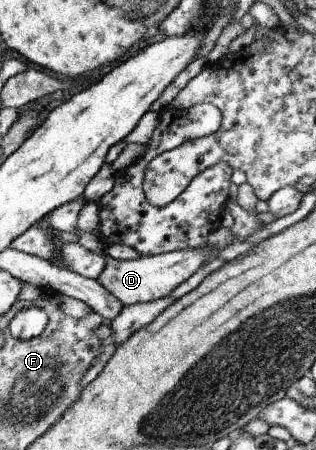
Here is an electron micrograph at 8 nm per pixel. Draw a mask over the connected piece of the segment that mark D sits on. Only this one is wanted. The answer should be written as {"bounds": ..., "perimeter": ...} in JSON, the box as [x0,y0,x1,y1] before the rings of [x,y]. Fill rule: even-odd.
{"bounds":[96,244,223,306],"perimeter":[[[205,244],[199,248],[173,250],[152,256],[141,256],[134,260],[113,260],[104,254],[105,266],[103,266],[103,271],[96,280],[109,294],[113,294],[122,306],[150,302],[168,296],[173,289],[201,268],[203,262],[206,262],[211,255],[218,256],[221,250],[223,248],[217,250]]]}

